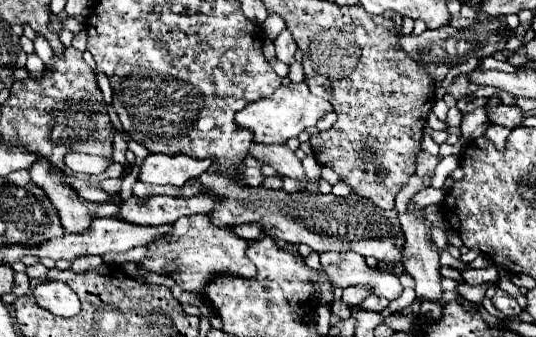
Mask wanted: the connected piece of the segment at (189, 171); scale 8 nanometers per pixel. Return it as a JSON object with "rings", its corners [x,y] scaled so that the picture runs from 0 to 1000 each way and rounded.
{"rings":[[[274,460],[274,472],[267,478],[263,501],[259,501],[259,537],[263,543],[278,543],[278,549],[345,549],[353,531],[360,525],[371,525],[375,513],[390,507],[394,501],[394,478],[371,478],[371,472],[360,472],[360,466],[349,466],[349,460]]]}

